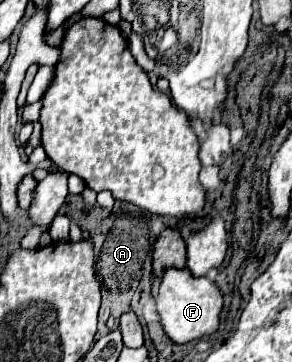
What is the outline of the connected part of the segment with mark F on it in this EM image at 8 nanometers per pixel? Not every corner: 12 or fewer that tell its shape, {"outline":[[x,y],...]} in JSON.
{"outline":[[169,268],[153,298],[163,332],[185,344],[219,326],[209,278]]}

